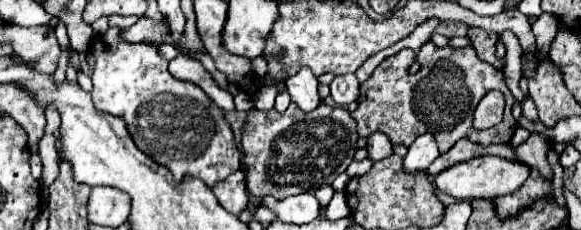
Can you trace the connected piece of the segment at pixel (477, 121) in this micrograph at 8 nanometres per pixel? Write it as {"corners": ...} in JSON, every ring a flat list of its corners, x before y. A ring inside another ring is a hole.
{"corners":[[488,92,478,108,474,110,473,126,476,129,485,129,501,122,505,108,504,98,500,92]]}

